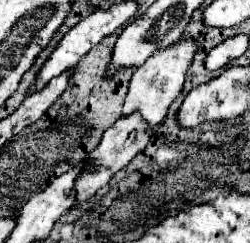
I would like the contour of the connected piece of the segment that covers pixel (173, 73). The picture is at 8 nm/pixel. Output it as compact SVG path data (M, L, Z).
M182 37L178 43L172 43L170 47L162 49L162 51L156 51L144 65L140 65L134 71L134 75L130 79L130 89L128 89L128 95L126 95L122 115L130 115L130 113L138 111L150 125L156 125L156 123L164 121L170 103L182 91L186 71L190 69L198 49L200 49L200 43L194 37Z

